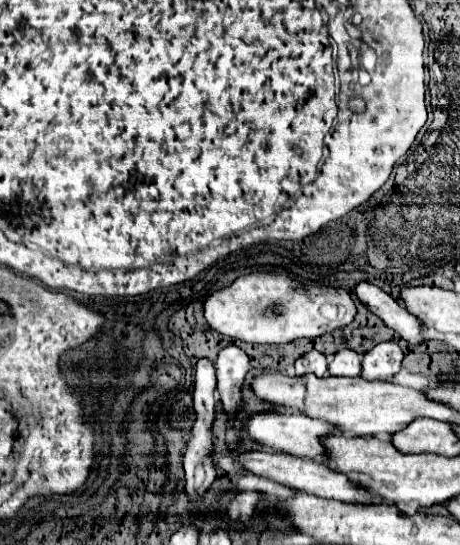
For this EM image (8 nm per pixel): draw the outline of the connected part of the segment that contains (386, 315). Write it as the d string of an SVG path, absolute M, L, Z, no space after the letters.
M360 281L354 287L354 293L364 303L364 307L368 307L374 315L378 315L388 327L398 331L406 341L414 345L422 341L420 321L414 315L410 315L404 307L400 307L398 301L388 293L384 293L380 287L368 281Z

